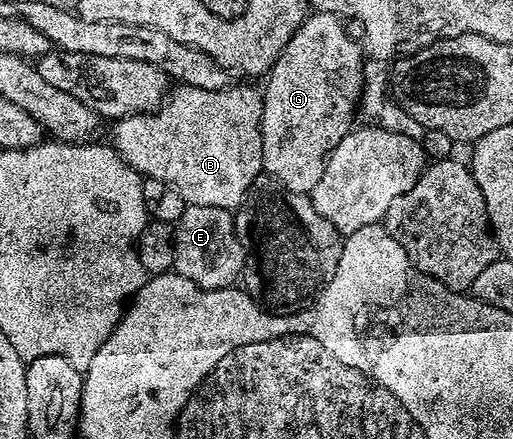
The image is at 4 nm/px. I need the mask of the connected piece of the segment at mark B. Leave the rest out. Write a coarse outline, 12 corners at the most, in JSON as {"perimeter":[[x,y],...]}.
{"perimeter":[[173,87],[111,147],[185,204],[235,210],[264,172],[259,87]]}

